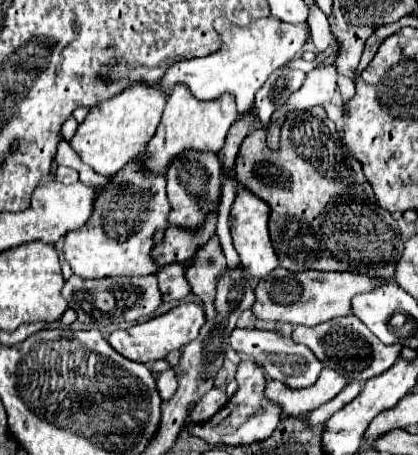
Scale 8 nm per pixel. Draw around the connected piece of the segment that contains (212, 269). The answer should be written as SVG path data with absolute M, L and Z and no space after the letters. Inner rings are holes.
M212 236L210 242L196 252L186 272L188 282L192 286L192 294L196 294L202 300L208 320L216 318L216 306L214 306L216 284L224 272L226 272L226 258L218 236Z

